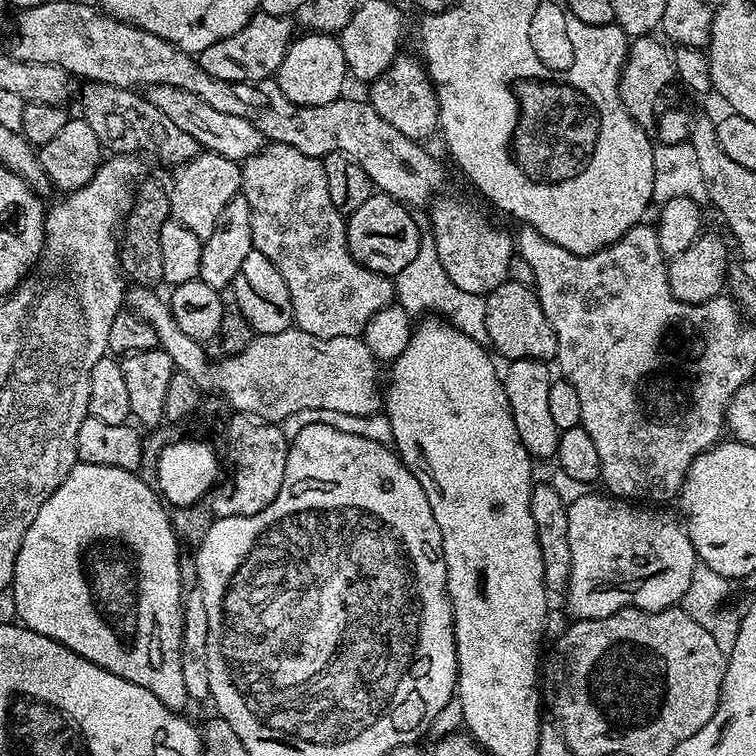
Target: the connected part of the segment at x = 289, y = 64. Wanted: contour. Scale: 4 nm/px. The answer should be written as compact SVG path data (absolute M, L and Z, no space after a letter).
M315 30L309 33L309 36L297 35L293 39L274 79L290 102L298 106L326 106L326 102L334 102L345 95L344 79L349 79L350 73L342 46L335 35Z

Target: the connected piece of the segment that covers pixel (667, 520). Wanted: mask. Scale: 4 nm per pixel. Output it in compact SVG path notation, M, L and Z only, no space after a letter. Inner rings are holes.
M611 494L604 496L580 496L576 501L568 504L568 525L570 526L570 578L566 589L568 596L568 612L576 620L593 620L594 618L606 618L623 608L641 608L647 612L661 612L667 608L675 608L681 603L690 586L694 570L698 563L698 557L694 546L688 537L688 529L679 519L676 520L668 512L651 512L651 507L641 506L636 502L629 502L623 498L617 498Z

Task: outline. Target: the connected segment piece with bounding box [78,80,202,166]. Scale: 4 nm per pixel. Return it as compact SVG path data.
M90 80L79 85L78 100L79 96L79 115L88 123L90 130L98 134L101 145L109 153L153 156L164 164L179 166L200 155L202 151L197 140L186 134L186 130L174 126L174 122L170 122L170 118L139 91Z

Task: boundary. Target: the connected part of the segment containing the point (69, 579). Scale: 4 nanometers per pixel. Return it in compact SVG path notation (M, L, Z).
M77 464L70 474L42 502L34 522L30 522L30 530L22 538L22 546L18 550L18 558L14 566L10 593L12 604L16 607L15 619L25 628L38 634L46 634L46 638L54 638L62 646L74 650L74 654L85 656L102 670L110 670L110 674L118 674L118 678L126 678L126 682L134 682L134 686L142 686L142 690L150 690L162 706L173 710L184 710L190 704L186 694L186 682L182 678L182 658L180 657L180 639L184 629L184 605L182 603L182 579L179 576L179 554L177 536L169 520L169 509L162 503L157 489L151 484L142 482L136 472L127 472L114 466L98 466L97 464Z

